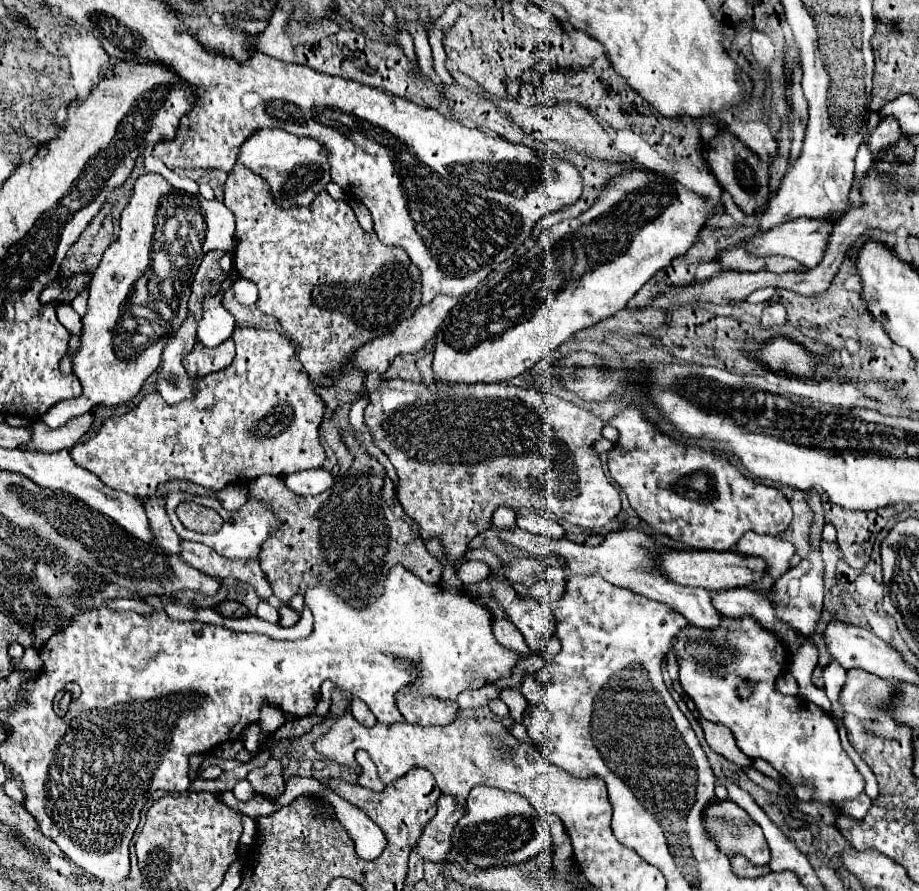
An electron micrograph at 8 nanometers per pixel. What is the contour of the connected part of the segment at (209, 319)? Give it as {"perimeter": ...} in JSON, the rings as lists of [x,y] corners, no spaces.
{"perimeter":[[[221,297],[205,299],[205,315],[199,321],[195,339],[205,347],[219,347],[231,337],[235,329],[235,319],[221,305]]]}

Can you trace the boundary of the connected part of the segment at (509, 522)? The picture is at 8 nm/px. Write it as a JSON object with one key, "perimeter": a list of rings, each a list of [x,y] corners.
{"perimeter":[[[501,507],[493,513],[493,525],[499,527],[499,529],[515,529],[517,523],[515,523],[515,511],[513,509],[507,509],[507,507]]]}

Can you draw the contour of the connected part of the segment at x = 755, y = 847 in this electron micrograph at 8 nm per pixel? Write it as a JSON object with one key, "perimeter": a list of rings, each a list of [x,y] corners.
{"perimeter":[[[715,801],[715,803],[711,803],[711,807],[707,807],[707,811],[705,811],[705,823],[707,823],[709,835],[719,845],[719,851],[727,853],[727,857],[741,853],[753,865],[767,865],[769,863],[771,853],[769,853],[769,845],[763,837],[761,827],[747,813],[743,813],[743,809],[739,805],[735,805],[733,801],[723,801],[723,803]]]}

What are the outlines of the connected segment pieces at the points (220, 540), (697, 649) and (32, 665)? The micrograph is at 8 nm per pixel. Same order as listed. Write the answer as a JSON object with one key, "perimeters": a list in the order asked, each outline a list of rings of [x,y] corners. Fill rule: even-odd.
{"perimeters":[[[[169,493],[167,495],[167,515],[177,531],[177,535],[181,539],[187,539],[187,541],[201,541],[205,545],[209,545],[211,549],[215,549],[219,555],[225,555],[229,559],[249,559],[249,557],[259,557],[259,547],[261,543],[267,539],[267,535],[273,531],[273,527],[277,525],[277,517],[273,515],[271,507],[261,503],[261,501],[255,501],[255,499],[249,499],[247,505],[243,505],[241,509],[237,511],[227,511],[223,509],[221,501],[215,499],[215,497],[199,497],[199,495],[189,495],[189,493]],[[181,501],[191,501],[191,503],[199,503],[203,507],[209,507],[209,509],[215,509],[221,519],[223,519],[223,525],[217,533],[211,533],[211,535],[203,535],[203,533],[193,533],[189,529],[185,529],[179,521],[179,517],[175,515],[175,509]]],[[[721,615],[721,625],[717,629],[701,629],[695,625],[689,625],[679,631],[679,635],[673,639],[673,651],[679,663],[679,683],[683,691],[693,699],[699,713],[713,723],[721,723],[729,727],[735,735],[737,747],[749,757],[757,759],[761,757],[769,765],[773,765],[779,773],[787,777],[791,783],[813,783],[815,785],[815,801],[823,805],[837,807],[839,803],[847,799],[855,799],[859,793],[863,793],[865,779],[855,769],[853,761],[845,753],[845,749],[839,743],[839,733],[829,717],[821,707],[801,699],[801,697],[785,697],[777,693],[775,681],[787,673],[789,669],[789,657],[791,653],[783,645],[783,641],[765,629],[753,615],[743,617],[727,617]],[[741,681],[751,683],[751,695],[739,697],[737,687]]],[[[31,647],[29,651],[25,651],[25,655],[23,655],[23,659],[13,659],[14,671],[18,671],[21,669],[31,669],[31,671],[41,671],[41,667],[43,667],[43,663],[41,663],[41,659],[39,659],[39,653]]]]}

